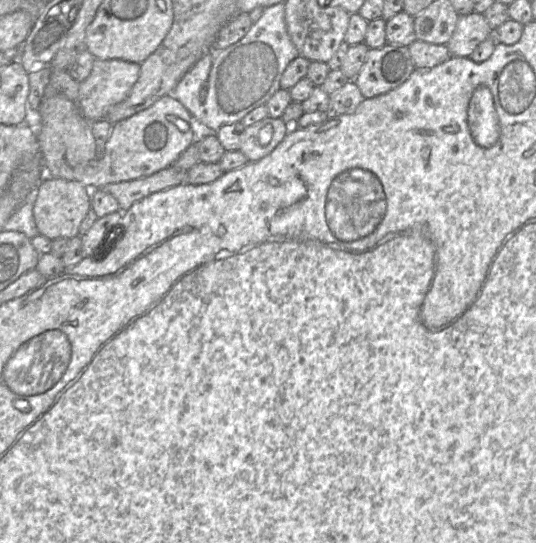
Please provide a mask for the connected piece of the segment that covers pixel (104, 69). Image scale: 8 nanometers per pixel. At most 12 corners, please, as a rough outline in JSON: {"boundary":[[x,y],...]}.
{"boundary":[[96,59],[79,82],[90,122],[127,97],[139,63]]}

